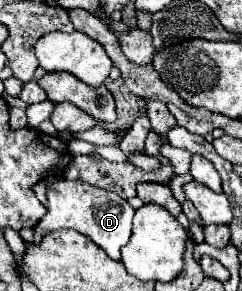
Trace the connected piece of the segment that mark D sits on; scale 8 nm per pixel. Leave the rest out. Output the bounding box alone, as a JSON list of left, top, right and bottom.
[35,179,135,261]

